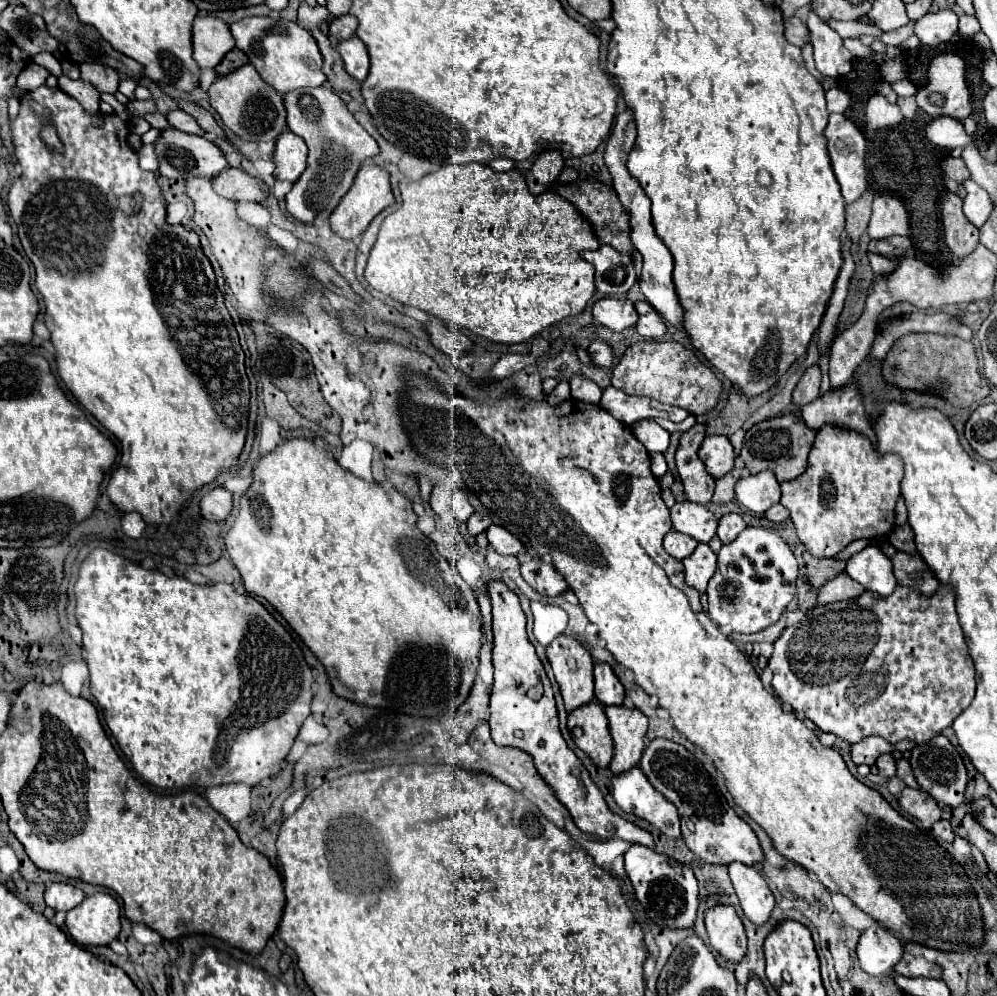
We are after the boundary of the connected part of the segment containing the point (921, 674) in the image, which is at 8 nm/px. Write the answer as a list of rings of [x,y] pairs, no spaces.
[[[898,585],[890,597],[866,591],[852,601],[818,605],[776,639],[768,669],[774,673],[772,687],[782,703],[788,703],[794,713],[806,717],[818,729],[836,733],[848,743],[862,741],[868,735],[880,735],[890,745],[904,739],[926,743],[952,725],[970,705],[976,689],[974,665],[954,609],[954,593],[944,585],[932,597],[922,597],[914,589]]]

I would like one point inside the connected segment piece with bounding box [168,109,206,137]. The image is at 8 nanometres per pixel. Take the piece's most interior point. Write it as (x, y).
(178, 119)

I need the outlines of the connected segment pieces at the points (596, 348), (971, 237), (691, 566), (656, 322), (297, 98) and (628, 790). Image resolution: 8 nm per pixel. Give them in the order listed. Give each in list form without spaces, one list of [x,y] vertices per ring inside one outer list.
[[[594,341],[594,343],[588,347],[588,355],[590,355],[590,359],[592,359],[592,363],[594,363],[596,367],[612,367],[612,365],[614,365],[612,349],[610,349],[606,343]]]
[[[948,193],[942,201],[942,223],[944,223],[944,239],[950,251],[962,259],[968,257],[978,247],[978,229],[964,217],[962,199],[958,195]]]
[[[700,543],[696,551],[682,563],[686,567],[686,585],[704,593],[710,577],[716,571],[716,555],[712,553],[712,549],[706,543]]]
[[[638,301],[634,303],[636,311],[638,311],[638,323],[636,323],[636,331],[642,337],[652,337],[652,339],[660,339],[666,333],[666,325],[664,319],[656,313],[656,309],[648,303],[648,301]]]
[[[324,85],[314,89],[294,89],[282,97],[288,111],[288,129],[300,135],[308,145],[308,169],[288,191],[286,209],[294,219],[302,223],[328,219],[346,189],[350,189],[360,165],[366,159],[378,155],[378,143],[352,117],[342,99]]]
[[[636,767],[620,777],[612,779],[614,801],[624,813],[634,813],[636,817],[646,819],[650,825],[660,829],[662,835],[678,839],[680,819],[674,803],[666,801],[646,779],[646,775]]]

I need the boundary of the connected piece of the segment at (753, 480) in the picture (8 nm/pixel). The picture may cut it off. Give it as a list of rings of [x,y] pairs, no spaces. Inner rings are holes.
[[[760,471],[738,479],[736,497],[746,509],[762,515],[780,501],[780,485],[772,471]]]

